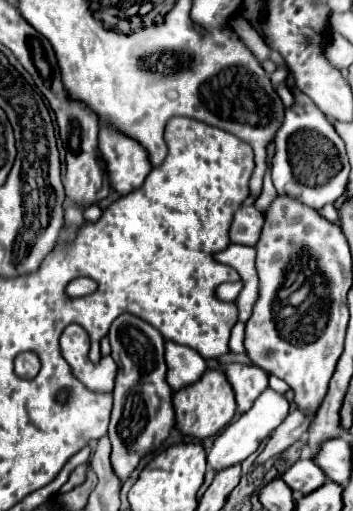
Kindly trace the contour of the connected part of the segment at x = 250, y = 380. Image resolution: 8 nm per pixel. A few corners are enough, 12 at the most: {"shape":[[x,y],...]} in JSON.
{"shape":[[220,365],[230,381],[238,411],[246,413],[268,387],[268,375],[256,365]]}

